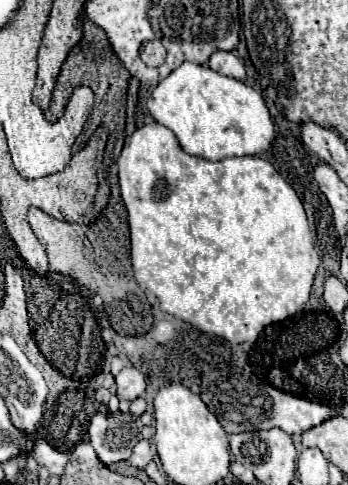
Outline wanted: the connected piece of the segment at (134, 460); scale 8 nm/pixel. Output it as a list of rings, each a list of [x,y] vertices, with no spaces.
[[[142,439],[142,441],[138,441],[138,445],[134,447],[132,457],[130,457],[128,461],[130,461],[130,465],[134,465],[134,467],[138,467],[138,469],[144,469],[152,459],[154,459],[154,455],[152,455],[150,443],[148,443],[146,439]]]

